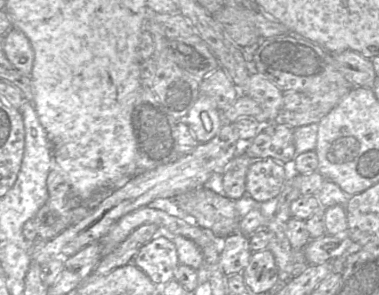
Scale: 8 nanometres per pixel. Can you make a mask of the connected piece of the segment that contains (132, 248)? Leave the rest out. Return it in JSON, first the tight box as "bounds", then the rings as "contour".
{"bounds":[93,224,159,275],"contour":[[[155,224],[140,226],[113,252],[102,257],[93,273],[97,275],[106,275],[119,267],[133,263],[133,259],[139,250],[159,233],[159,227]]]}

